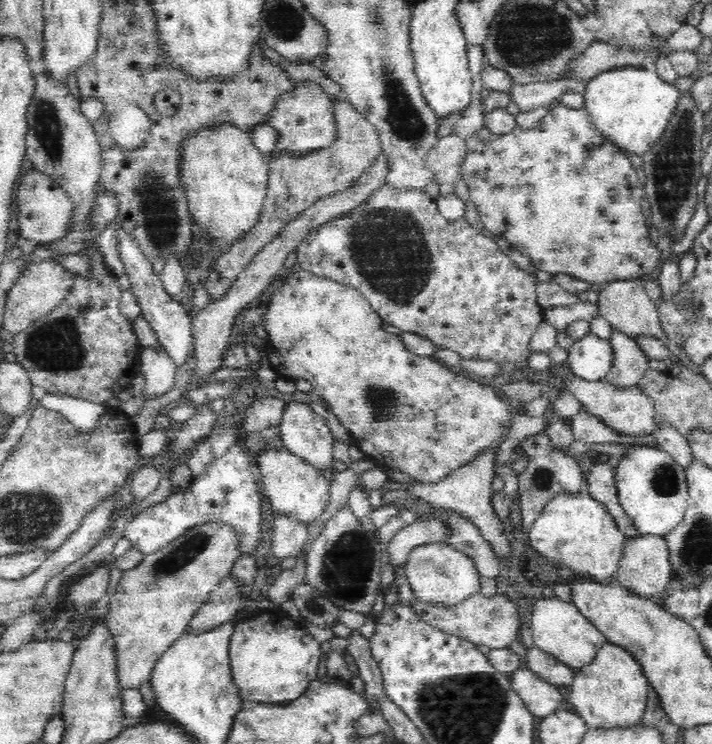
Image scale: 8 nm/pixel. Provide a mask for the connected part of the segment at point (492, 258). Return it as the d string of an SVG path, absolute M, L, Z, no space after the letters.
M386 182L380 188L374 189L374 192L362 204L350 209L350 212L346 212L346 214L342 214L342 216L338 216L338 218L334 218L330 222L314 226L304 236L304 240L298 244L296 251L298 265L304 270L315 272L315 274L360 290L364 297L370 301L372 308L380 314L385 324L398 327L398 329L405 332L424 336L434 342L437 348L448 348L458 352L462 359L491 359L498 362L507 360L510 362L510 364L507 363L505 365L505 373L507 374L522 371L528 365L527 360L530 352L527 349L527 345L543 320L542 310L537 304L537 295L535 293L536 276L526 272L526 270L522 270L520 266L514 263L514 260L500 251L500 248L496 245L496 239L481 230L477 230L465 217L460 216L456 220L444 218L437 207L435 199L430 197L423 189L410 188L403 184L395 184L395 182Z

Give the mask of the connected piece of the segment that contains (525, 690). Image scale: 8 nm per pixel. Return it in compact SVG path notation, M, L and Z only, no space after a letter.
M518 669L510 675L513 687L534 716L543 718L564 704L558 686L546 682L533 670Z

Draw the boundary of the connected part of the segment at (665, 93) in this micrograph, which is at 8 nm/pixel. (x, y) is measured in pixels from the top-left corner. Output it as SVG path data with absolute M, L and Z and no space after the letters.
M618 66L598 72L584 84L584 109L606 139L636 157L662 134L674 112L679 90L660 78L653 67Z

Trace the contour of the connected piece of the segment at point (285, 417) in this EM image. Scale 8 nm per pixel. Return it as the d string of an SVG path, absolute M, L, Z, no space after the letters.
M296 400L284 403L282 416L280 416L280 420L278 422L278 428L281 433L283 446L290 452L301 456L304 460L317 466L326 474L330 474L332 472L333 435L332 432L330 432L330 428L328 428L326 420L324 420L321 415L316 414L312 407L310 407L310 404L306 402L296 402Z

